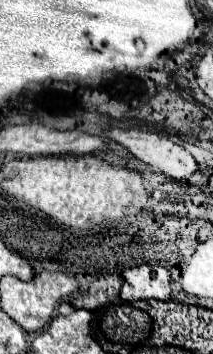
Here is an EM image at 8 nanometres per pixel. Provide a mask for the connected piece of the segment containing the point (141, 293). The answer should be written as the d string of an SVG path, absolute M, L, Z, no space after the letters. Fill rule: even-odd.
M141 264L135 268L127 268L123 272L125 284L121 288L121 300L137 302L137 300L171 300L171 274L163 266Z

